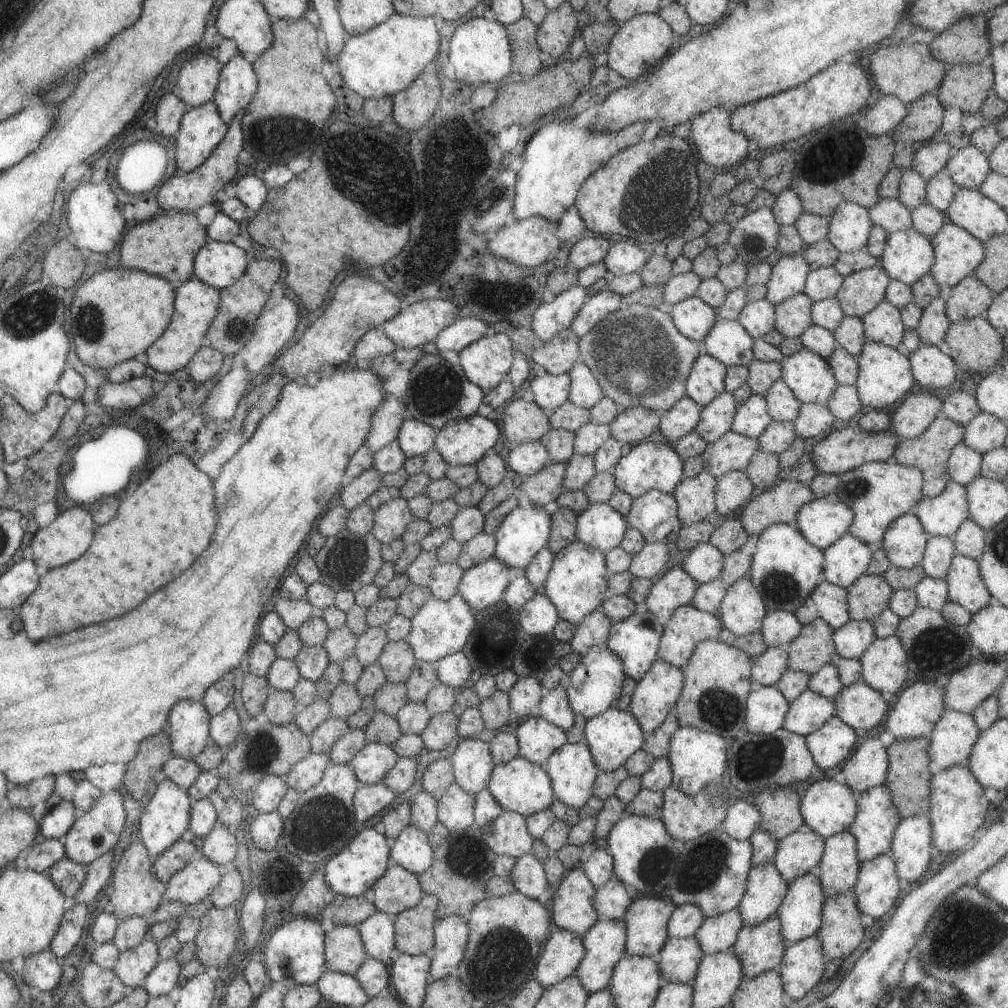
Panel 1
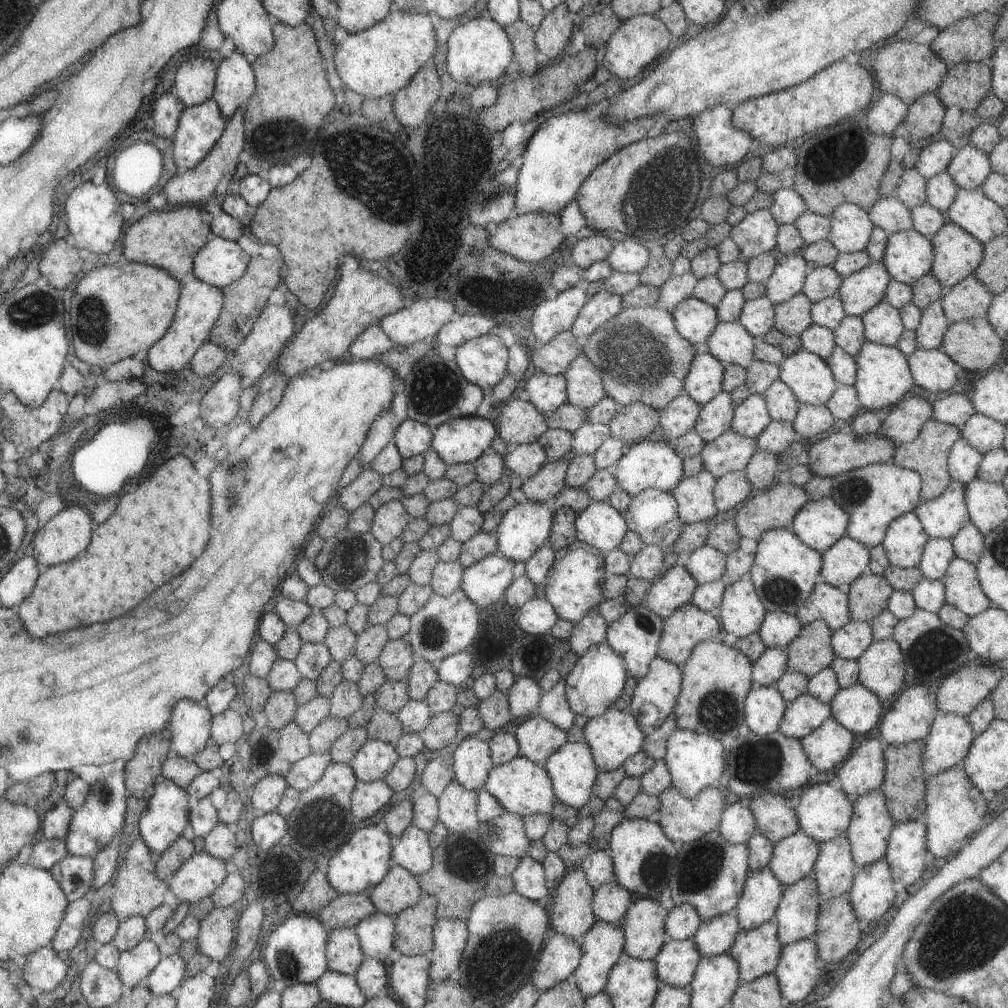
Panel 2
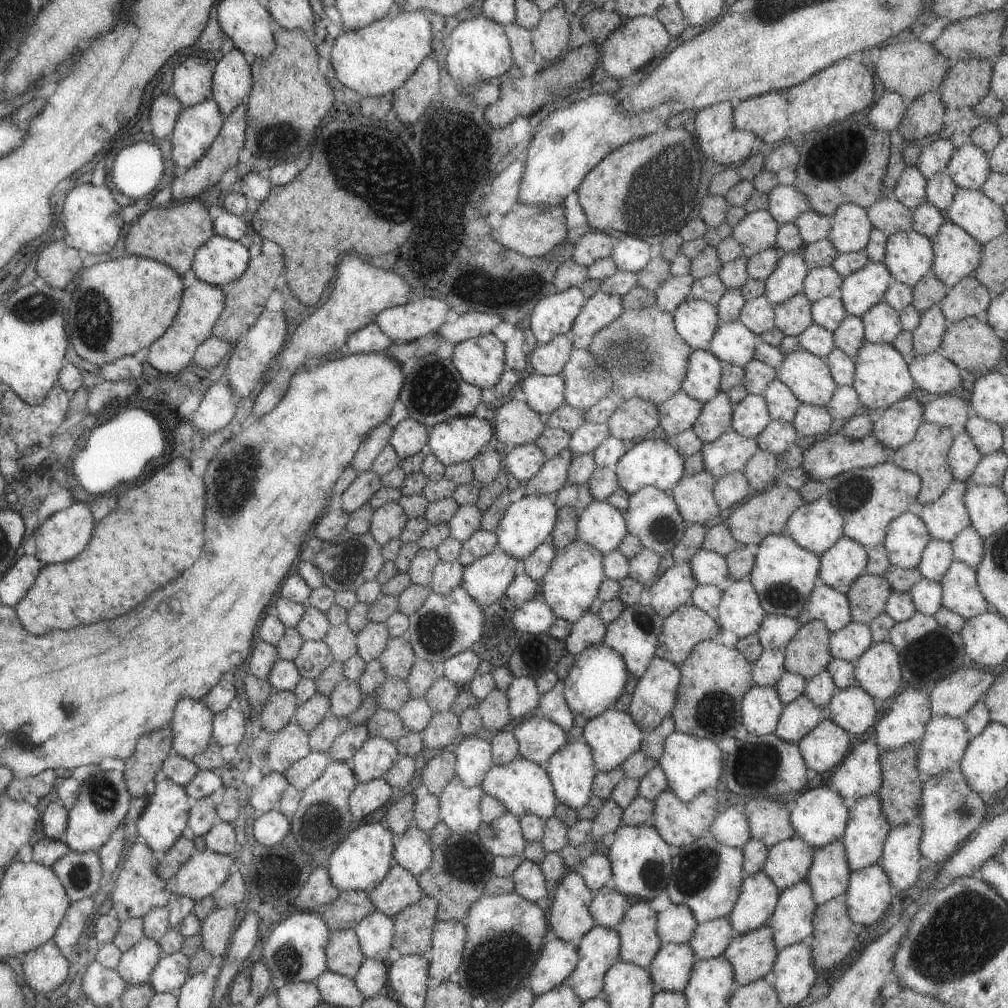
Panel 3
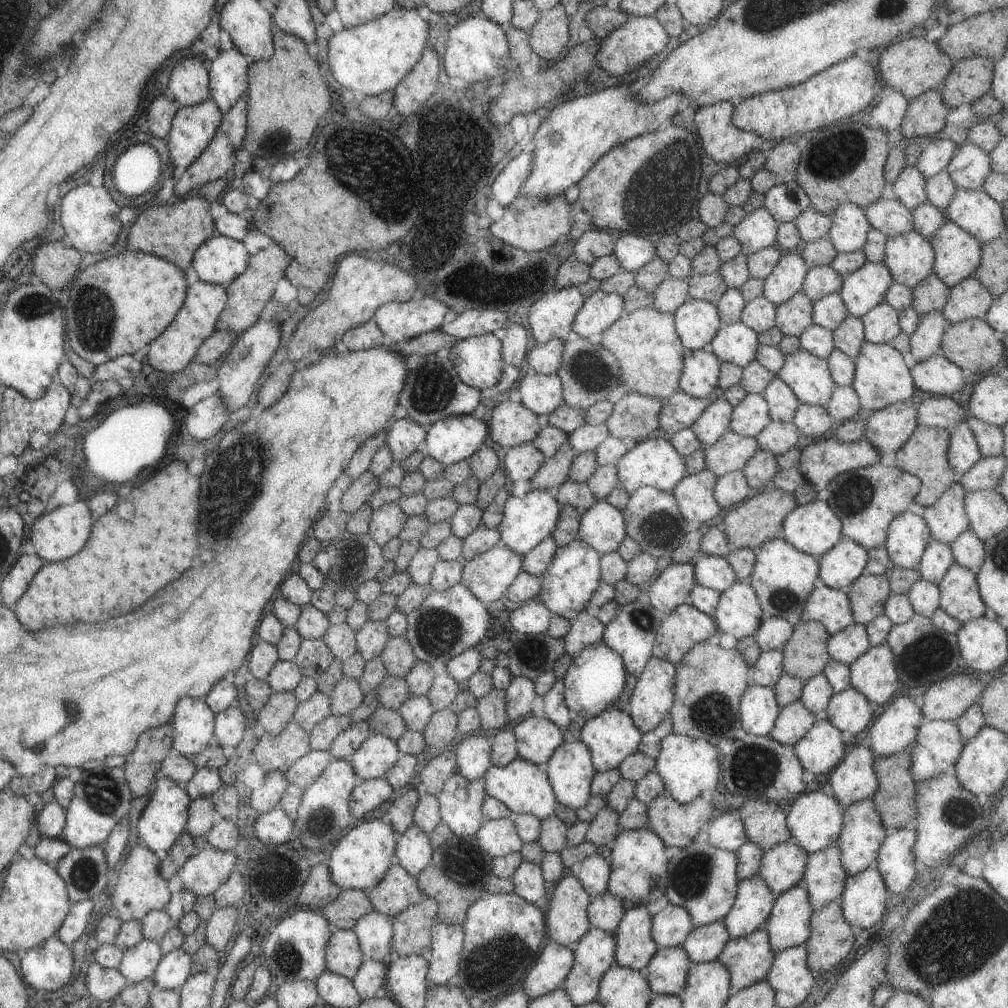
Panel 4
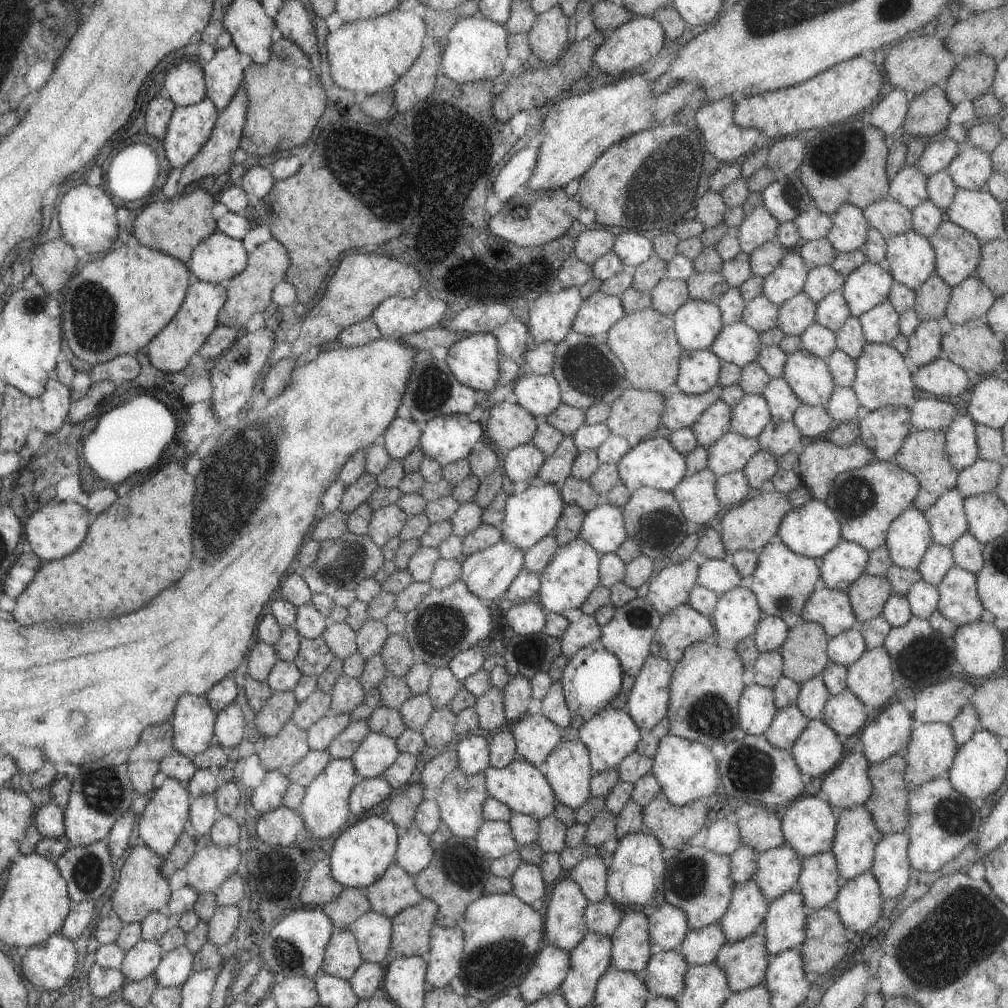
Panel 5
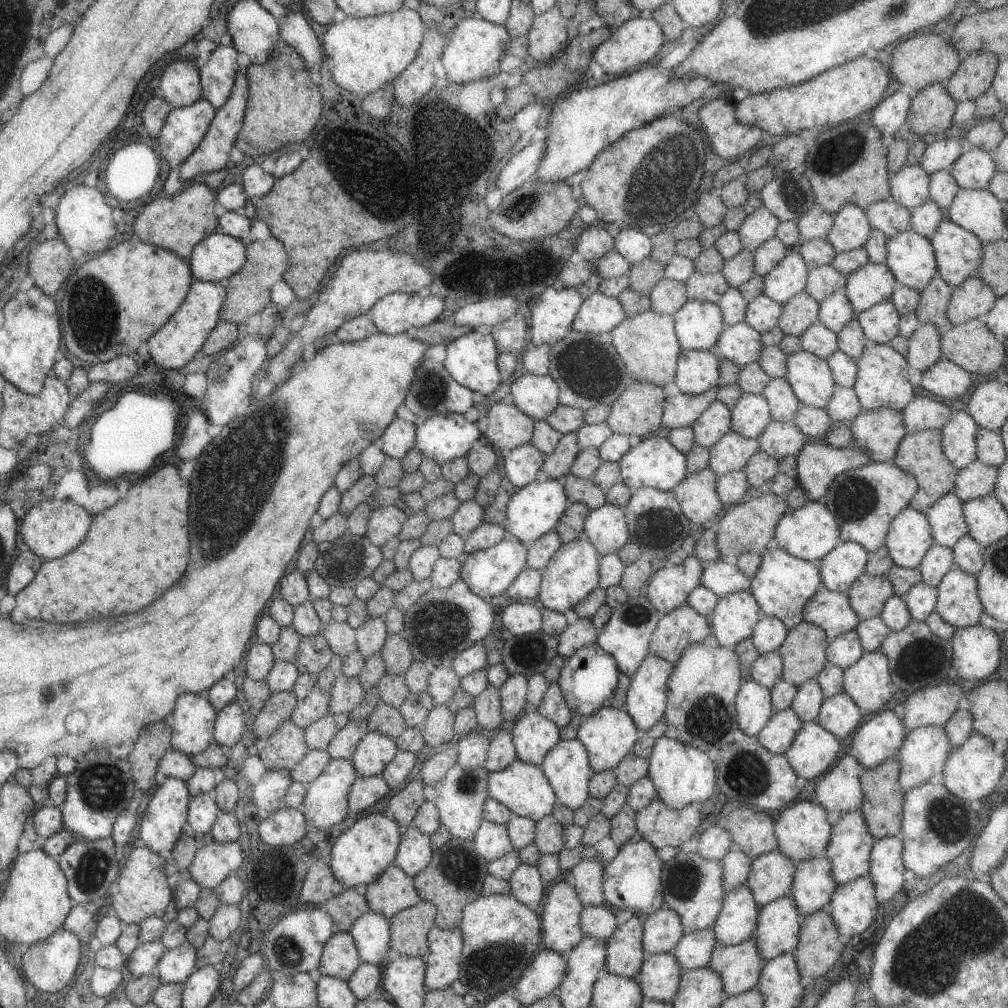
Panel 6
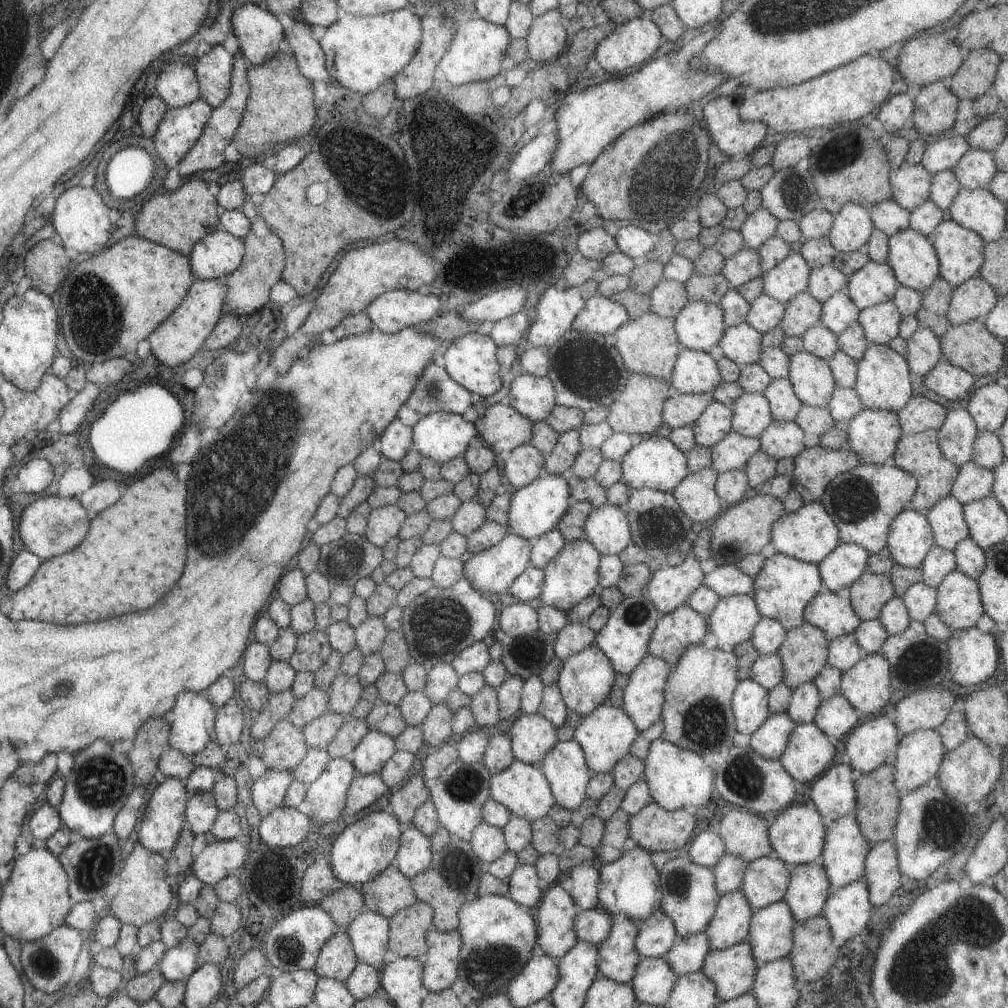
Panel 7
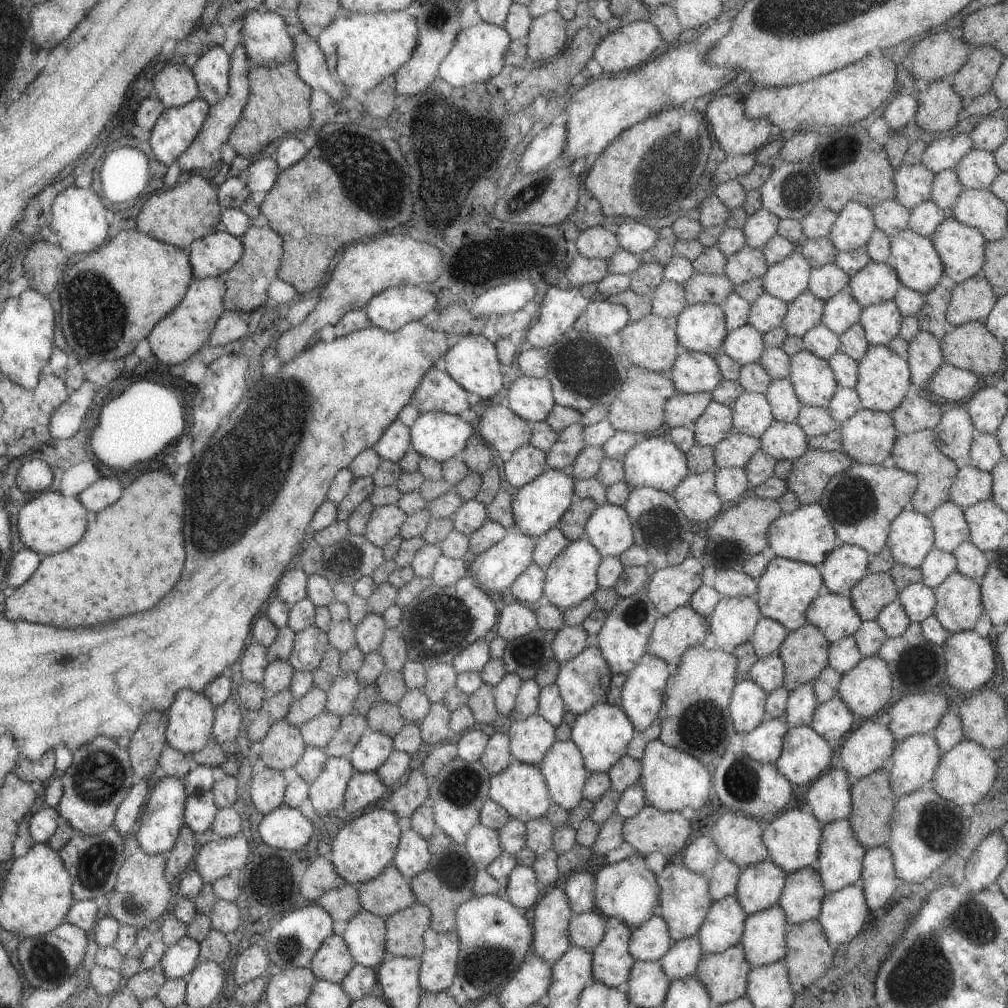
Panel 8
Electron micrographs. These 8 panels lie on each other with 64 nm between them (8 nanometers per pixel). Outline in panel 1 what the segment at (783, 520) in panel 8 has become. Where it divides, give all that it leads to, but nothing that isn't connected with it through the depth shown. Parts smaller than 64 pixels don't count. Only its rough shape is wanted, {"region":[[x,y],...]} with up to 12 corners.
{"region":[[831,494],[801,506],[793,524],[825,550],[847,532],[853,511]]}

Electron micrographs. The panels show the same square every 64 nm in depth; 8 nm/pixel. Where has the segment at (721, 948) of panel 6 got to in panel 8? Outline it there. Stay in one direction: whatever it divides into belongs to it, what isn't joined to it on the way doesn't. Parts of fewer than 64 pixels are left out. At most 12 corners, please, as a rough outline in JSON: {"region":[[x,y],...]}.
{"region":[[742,946],[703,953],[692,975],[720,1005],[744,994]]}

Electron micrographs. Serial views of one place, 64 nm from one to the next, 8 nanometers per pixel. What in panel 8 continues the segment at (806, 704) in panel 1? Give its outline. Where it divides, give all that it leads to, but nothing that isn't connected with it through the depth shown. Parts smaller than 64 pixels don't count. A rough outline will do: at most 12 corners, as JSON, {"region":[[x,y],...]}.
{"region":[[783,716],[743,733],[741,753],[771,764],[791,728]]}

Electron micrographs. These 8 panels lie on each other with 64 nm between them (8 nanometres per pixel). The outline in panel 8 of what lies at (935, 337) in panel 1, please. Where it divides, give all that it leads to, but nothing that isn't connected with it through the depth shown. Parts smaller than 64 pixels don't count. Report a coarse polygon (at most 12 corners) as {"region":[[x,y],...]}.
{"region":[[919,331],[907,341],[911,386],[920,392],[943,364],[938,340]]}

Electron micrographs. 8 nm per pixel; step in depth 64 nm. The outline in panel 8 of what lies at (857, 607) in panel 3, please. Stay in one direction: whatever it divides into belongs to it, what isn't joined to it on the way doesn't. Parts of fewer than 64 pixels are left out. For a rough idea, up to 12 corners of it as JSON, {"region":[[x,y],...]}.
{"region":[[865,573],[847,594],[873,621],[897,593],[887,573]]}

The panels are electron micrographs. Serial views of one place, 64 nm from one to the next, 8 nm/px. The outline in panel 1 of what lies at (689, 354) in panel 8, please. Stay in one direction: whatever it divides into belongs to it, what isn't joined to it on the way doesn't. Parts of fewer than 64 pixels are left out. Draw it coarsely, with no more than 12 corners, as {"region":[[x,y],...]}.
{"region":[[701,353],[684,395],[704,407],[724,390],[726,366]]}

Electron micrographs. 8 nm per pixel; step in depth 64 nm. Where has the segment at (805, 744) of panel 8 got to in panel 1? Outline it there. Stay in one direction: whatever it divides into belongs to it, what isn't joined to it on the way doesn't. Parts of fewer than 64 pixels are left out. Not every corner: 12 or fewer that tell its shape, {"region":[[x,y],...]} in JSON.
{"region":[[833,714],[804,736],[815,766],[829,770],[851,754],[854,728]]}

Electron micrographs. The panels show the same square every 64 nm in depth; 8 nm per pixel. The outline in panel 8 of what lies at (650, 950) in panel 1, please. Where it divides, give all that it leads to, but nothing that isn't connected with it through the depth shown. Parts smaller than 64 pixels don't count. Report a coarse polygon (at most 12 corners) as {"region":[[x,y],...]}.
{"region":[[625,923],[591,950],[592,981],[623,986],[635,962]]}

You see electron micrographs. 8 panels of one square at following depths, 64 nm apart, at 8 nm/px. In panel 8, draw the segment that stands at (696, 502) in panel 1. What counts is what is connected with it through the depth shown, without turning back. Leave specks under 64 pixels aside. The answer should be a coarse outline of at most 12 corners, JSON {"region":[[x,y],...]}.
{"region":[[714,470],[688,474],[669,492],[685,518],[723,510]]}

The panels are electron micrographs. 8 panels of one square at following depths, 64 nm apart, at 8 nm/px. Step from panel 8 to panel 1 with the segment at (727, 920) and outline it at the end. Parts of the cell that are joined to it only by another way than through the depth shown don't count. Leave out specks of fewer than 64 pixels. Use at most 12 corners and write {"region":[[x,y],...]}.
{"region":[[771,861],[752,866],[736,906],[755,926],[775,915],[788,882]]}

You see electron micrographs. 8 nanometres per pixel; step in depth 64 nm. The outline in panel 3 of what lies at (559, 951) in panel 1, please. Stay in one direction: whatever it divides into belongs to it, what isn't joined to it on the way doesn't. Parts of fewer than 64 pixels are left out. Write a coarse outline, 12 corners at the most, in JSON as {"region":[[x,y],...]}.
{"region":[[548,936],[524,984],[535,996],[564,982],[576,945]]}

